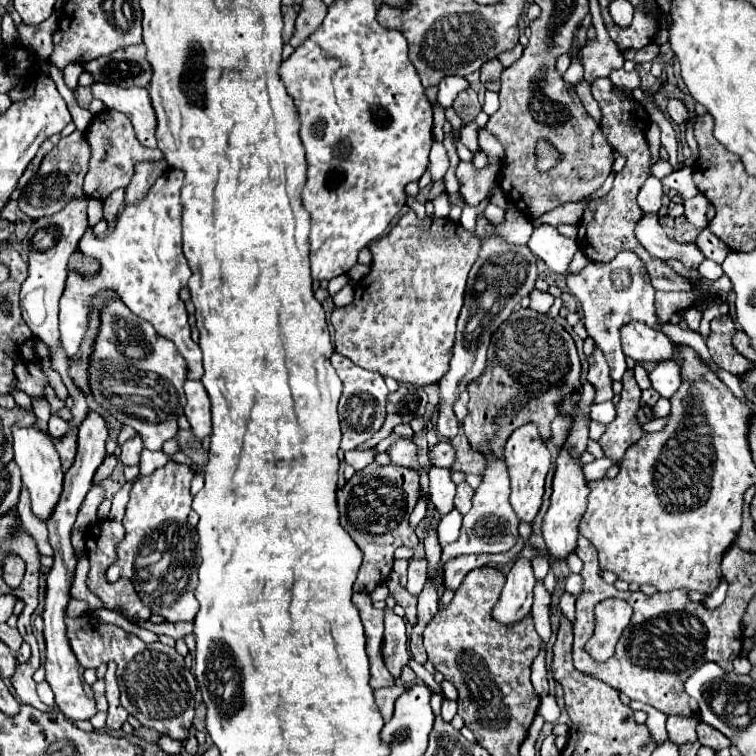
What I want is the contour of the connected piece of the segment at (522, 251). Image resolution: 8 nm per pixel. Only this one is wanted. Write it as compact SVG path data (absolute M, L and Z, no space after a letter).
M480 213L476 235L482 239L482 251L476 259L476 263L470 269L468 285L466 285L466 299L464 307L458 317L456 327L456 343L454 343L454 355L450 361L450 371L440 379L440 403L438 403L438 419L436 419L436 431L442 439L454 439L458 435L458 419L452 411L452 405L460 397L462 391L466 391L468 381L474 381L480 377L480 373L486 367L486 349L490 345L492 333L506 321L506 317L512 313L512 309L528 297L534 289L534 281L538 277L536 273L536 257L530 253L528 247L516 247L500 241L498 237L488 237L492 233L492 225L488 225L488 219Z

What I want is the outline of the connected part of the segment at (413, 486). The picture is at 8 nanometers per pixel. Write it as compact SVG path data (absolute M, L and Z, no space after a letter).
M368 465L362 471L356 471L354 477L338 489L338 509L340 509L340 525L354 539L358 549L364 555L362 567L354 581L354 591L372 593L378 583L384 583L392 571L394 551L402 545L416 547L418 539L412 527L408 525L408 517L418 501L418 473L398 465Z

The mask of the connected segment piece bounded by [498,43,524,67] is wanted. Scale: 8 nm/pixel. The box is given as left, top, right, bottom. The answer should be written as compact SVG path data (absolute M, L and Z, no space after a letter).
M514 45L512 49L508 49L508 51L504 51L504 53L500 53L498 55L498 61L504 65L504 67L510 67L512 63L516 63L518 59L520 59L520 55L522 55L522 51L524 51L524 45Z

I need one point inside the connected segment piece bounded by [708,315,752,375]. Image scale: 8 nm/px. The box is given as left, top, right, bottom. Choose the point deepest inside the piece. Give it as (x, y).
(720, 340)

